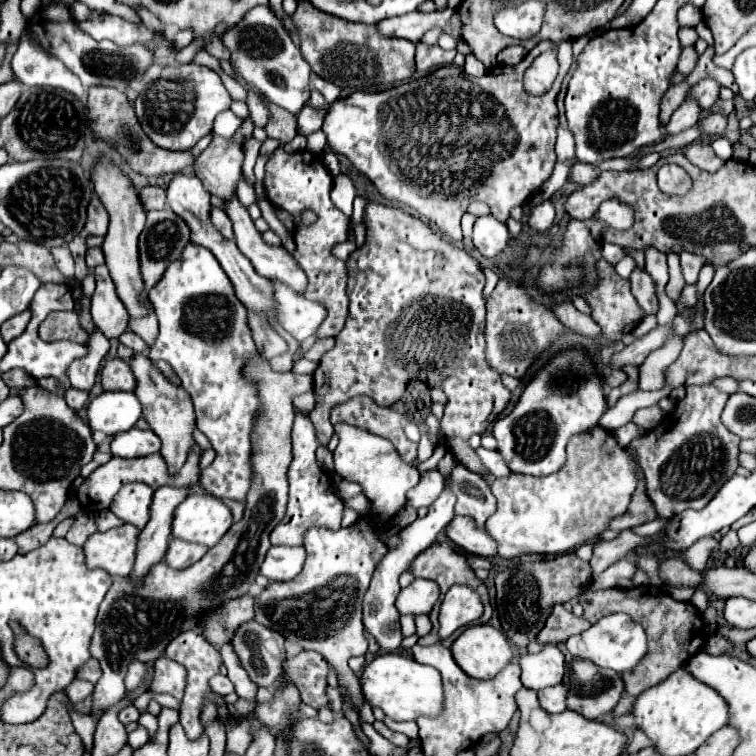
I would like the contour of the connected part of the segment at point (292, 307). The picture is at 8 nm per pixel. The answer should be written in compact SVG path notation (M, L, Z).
M270 280L274 288L274 300L278 308L280 326L290 332L298 342L312 336L324 320L324 308L296 294L280 280Z

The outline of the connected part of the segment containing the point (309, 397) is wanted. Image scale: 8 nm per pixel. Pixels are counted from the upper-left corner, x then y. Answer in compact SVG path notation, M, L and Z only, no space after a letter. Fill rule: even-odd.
M306 392L306 394L300 394L298 398L294 396L294 398L292 398L292 404L294 404L294 408L300 410L300 412L310 412L310 408L314 406L314 394L312 394L312 392Z

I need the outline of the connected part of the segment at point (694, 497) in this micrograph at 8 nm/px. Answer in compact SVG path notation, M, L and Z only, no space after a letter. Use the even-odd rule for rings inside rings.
M712 384L688 386L684 400L676 404L674 420L664 420L644 438L632 442L632 448L638 452L638 464L646 476L648 498L654 502L660 518L672 518L686 508L704 508L720 490L722 482L738 468L740 438L730 434L720 422L726 400L728 394Z

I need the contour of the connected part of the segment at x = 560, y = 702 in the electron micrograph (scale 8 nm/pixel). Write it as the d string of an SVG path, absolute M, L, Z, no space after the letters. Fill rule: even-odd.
M558 684L558 686L548 686L548 688L538 690L538 702L550 714L564 712L566 710L566 686Z

